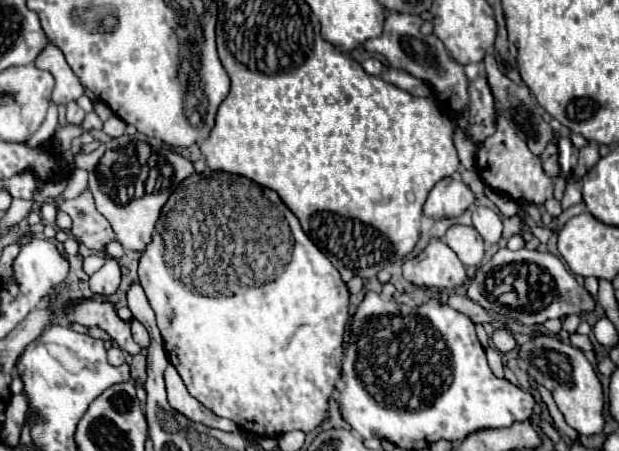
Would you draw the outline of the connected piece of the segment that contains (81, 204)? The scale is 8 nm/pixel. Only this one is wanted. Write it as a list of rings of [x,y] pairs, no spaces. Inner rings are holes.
[[[85,190],[79,198],[65,199],[61,203],[61,210],[67,212],[73,220],[71,234],[91,250],[105,250],[105,244],[115,240],[113,228],[109,222],[97,212],[93,196]]]

